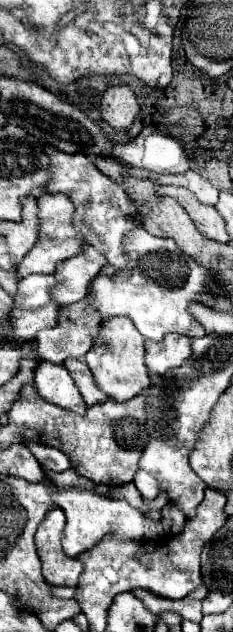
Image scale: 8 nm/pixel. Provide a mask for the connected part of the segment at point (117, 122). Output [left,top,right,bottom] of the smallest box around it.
[100,85,140,131]

